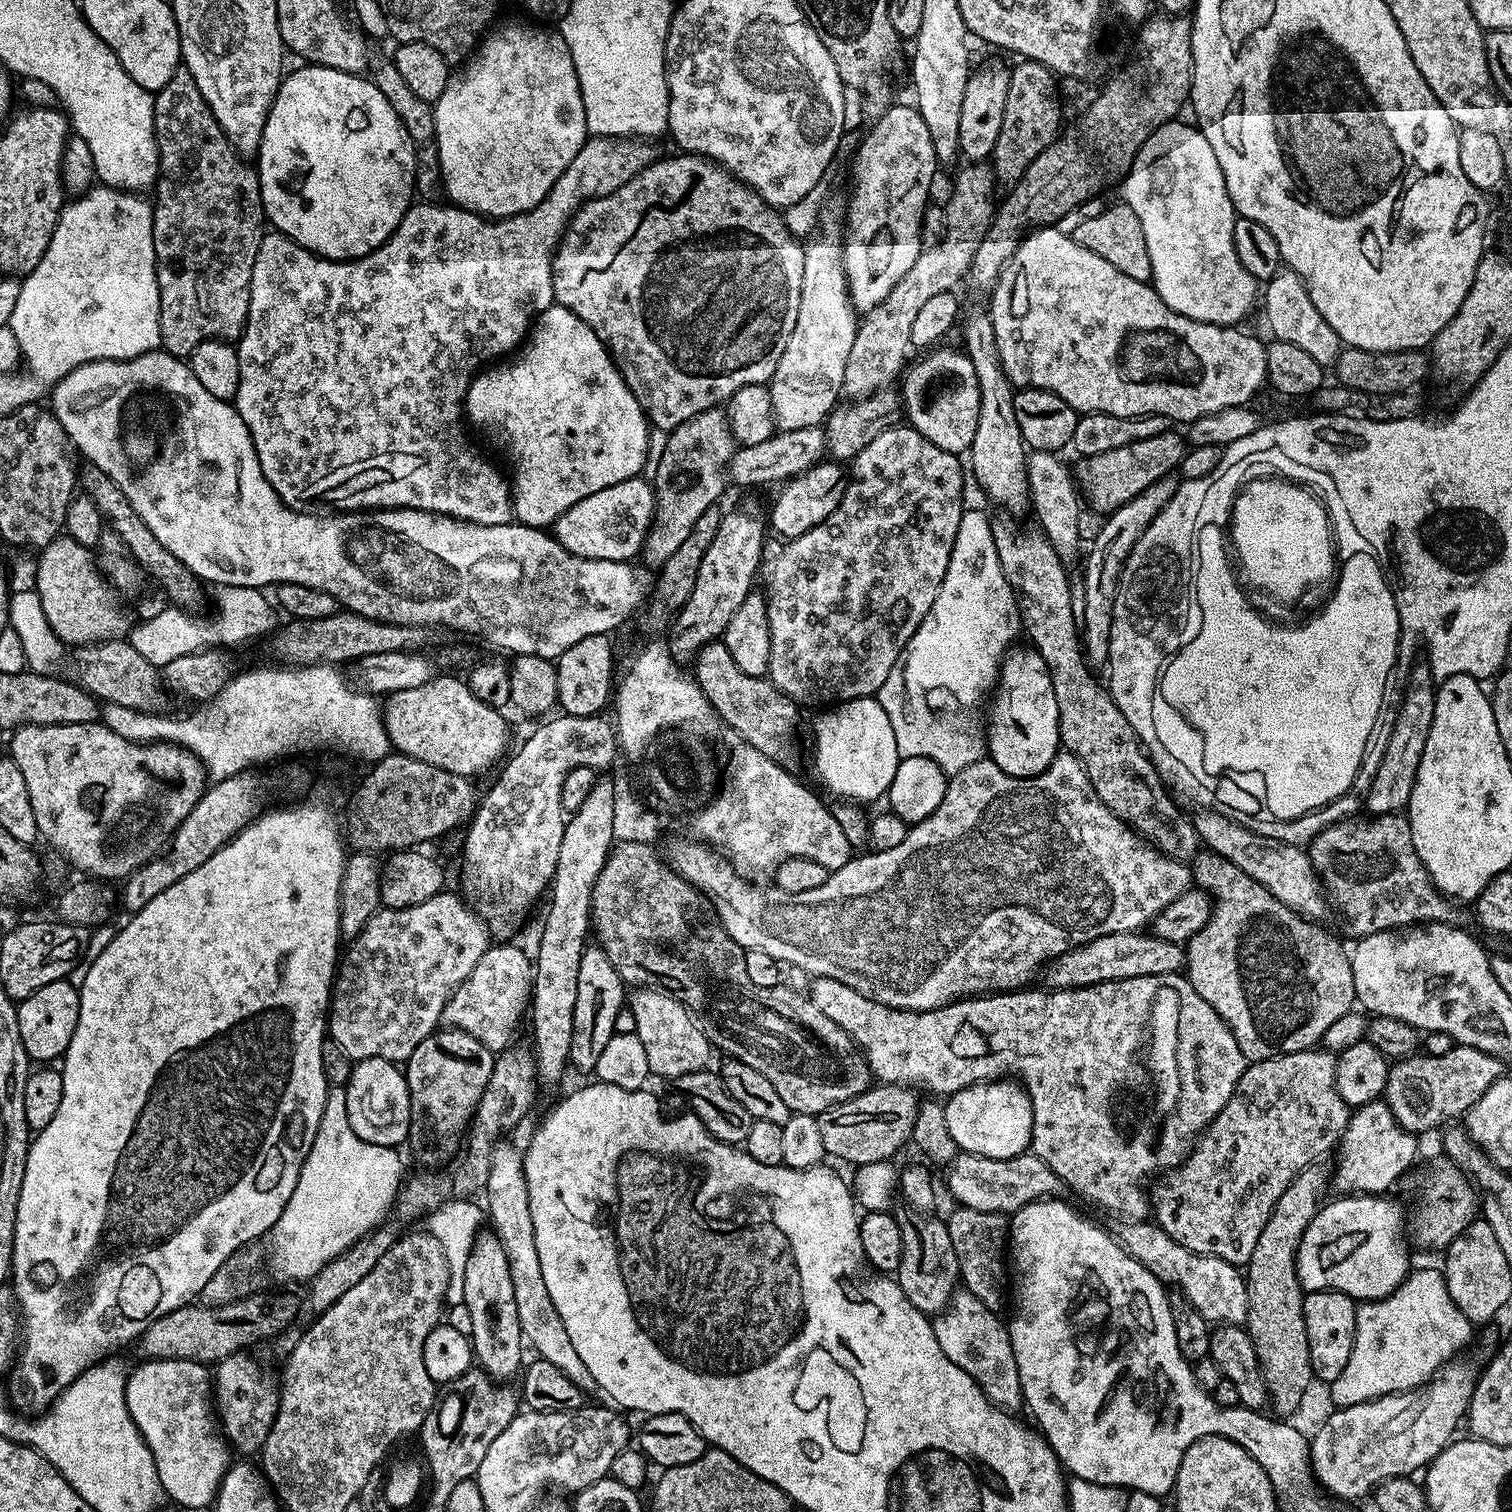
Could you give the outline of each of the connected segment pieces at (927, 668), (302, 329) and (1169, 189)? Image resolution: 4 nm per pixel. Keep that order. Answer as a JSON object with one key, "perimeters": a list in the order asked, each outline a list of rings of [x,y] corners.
{"perimeters":[[[[972,510],[965,511],[962,522],[958,526],[958,534],[954,538],[954,550],[950,554],[950,566],[946,570],[946,578],[942,582],[938,594],[934,598],[934,606],[930,606],[930,610],[926,614],[926,618],[922,618],[918,630],[912,635],[910,642],[906,642],[904,650],[898,654],[898,658],[894,662],[890,674],[886,674],[886,682],[882,682],[878,693],[882,710],[886,710],[886,718],[890,718],[890,726],[894,726],[894,742],[898,742],[898,750],[901,757],[930,758],[934,762],[938,762],[941,770],[949,774],[966,770],[966,766],[985,759],[986,728],[985,725],[984,728],[980,725],[980,716],[982,720],[982,712],[979,712],[980,699],[984,695],[987,697],[997,687],[1000,665],[1003,664],[1005,655],[1010,648],[1008,640],[1010,638],[1009,627],[1012,624],[1012,616],[1008,613],[1008,607],[1011,609],[1013,604],[1014,597],[1012,590],[1008,587],[1008,583],[1002,574],[1000,563],[998,562],[998,554],[996,553],[994,538],[992,537],[991,523],[987,519],[985,521],[980,520],[979,514],[972,512]]],[[[592,136],[585,140],[582,150],[574,154],[574,162],[562,170],[562,178],[554,182],[547,198],[530,211],[519,212],[516,216],[489,218],[479,212],[467,212],[465,208],[443,208],[440,202],[413,203],[389,240],[378,246],[378,250],[357,260],[334,261],[315,256],[310,250],[295,244],[289,236],[275,230],[269,231],[258,246],[258,258],[254,258],[248,317],[244,323],[244,333],[235,345],[238,354],[238,392],[234,403],[242,422],[246,422],[250,430],[250,438],[258,454],[258,466],[262,466],[266,482],[274,486],[280,501],[297,510],[359,512],[377,508],[417,508],[423,512],[436,512],[440,516],[453,516],[455,520],[469,520],[471,524],[498,526],[513,523],[509,481],[504,481],[503,474],[482,453],[472,449],[464,433],[464,396],[468,392],[468,385],[473,376],[489,362],[507,357],[504,356],[507,352],[515,353],[525,343],[536,317],[552,307],[552,257],[556,255],[556,248],[573,214],[587,201],[614,194],[614,190],[626,186],[626,182],[630,182],[630,178],[638,175],[643,168],[656,163],[658,153],[652,144],[655,143],[630,136]]],[[[1177,118],[1168,124],[1158,126],[1158,130],[1154,130],[1154,134],[1150,134],[1150,138],[1146,138],[1142,150],[1138,150],[1128,175],[1122,181],[1122,187],[1124,187],[1122,200],[1123,203],[1130,206],[1130,210],[1134,210],[1134,214],[1138,214],[1138,222],[1142,222],[1142,234],[1146,234],[1146,250],[1150,250],[1150,266],[1152,267],[1150,283],[1162,298],[1162,302],[1166,302],[1166,306],[1170,306],[1170,310],[1174,310],[1180,316],[1194,318],[1198,322],[1236,326],[1241,323],[1239,320],[1244,320],[1251,314],[1255,304],[1257,307],[1258,281],[1249,274],[1246,266],[1242,266],[1242,262],[1234,250],[1234,226],[1238,217],[1230,202],[1230,194],[1226,190],[1226,178],[1222,174],[1222,166],[1218,166],[1218,158],[1214,158],[1214,150],[1210,146],[1210,142],[1206,142],[1206,138],[1200,132],[1199,127],[1192,122],[1183,124],[1182,121],[1183,119]]]]}

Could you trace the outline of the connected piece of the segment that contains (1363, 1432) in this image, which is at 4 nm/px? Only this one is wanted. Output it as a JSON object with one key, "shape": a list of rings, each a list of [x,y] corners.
{"shape":[[[1460,1359],[1449,1360],[1421,1388],[1332,1410],[1310,1440],[1312,1474],[1319,1487],[1344,1500],[1360,1500],[1384,1480],[1427,1469],[1457,1435],[1456,1427],[1465,1423],[1468,1400],[1476,1389],[1477,1369]]]}

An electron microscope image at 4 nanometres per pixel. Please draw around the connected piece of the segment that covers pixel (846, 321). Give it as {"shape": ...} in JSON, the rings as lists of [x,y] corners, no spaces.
{"shape":[[[829,210],[820,214],[817,240],[807,241],[802,266],[802,298],[798,302],[798,322],[794,322],[794,334],[790,334],[790,342],[786,342],[786,350],[782,350],[782,358],[778,358],[778,366],[774,370],[768,384],[772,413],[779,431],[802,430],[803,427],[823,425],[830,413],[837,407],[842,393],[843,375],[846,371],[846,360],[858,325],[858,313],[852,307],[852,297],[848,295],[848,278],[844,270],[844,249],[842,247],[842,220]]]}

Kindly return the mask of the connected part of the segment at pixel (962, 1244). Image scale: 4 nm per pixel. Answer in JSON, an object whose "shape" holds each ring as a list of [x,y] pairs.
{"shape":[[[956,1206],[953,1209],[953,1212],[946,1216],[946,1223],[950,1234],[950,1242],[954,1242],[954,1254],[958,1258],[960,1280],[963,1287],[974,1294],[974,1298],[978,1298],[978,1302],[982,1302],[982,1306],[986,1306],[994,1313],[999,1313],[1001,1311],[1000,1307],[1003,1304],[1005,1307],[1006,1304],[1004,1287],[1009,1287],[1010,1284],[1010,1276],[1006,1271],[1006,1249],[1010,1244],[1009,1217],[1002,1212],[983,1212],[982,1210],[970,1210],[963,1206]]]}

